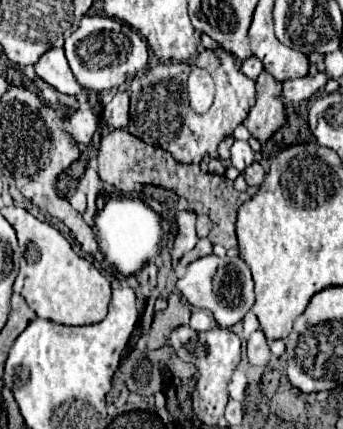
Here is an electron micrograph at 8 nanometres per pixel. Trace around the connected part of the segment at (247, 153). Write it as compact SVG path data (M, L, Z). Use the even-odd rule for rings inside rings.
M234 141L230 147L230 153L232 153L232 165L238 171L244 171L254 161L254 151L250 149L248 141Z

